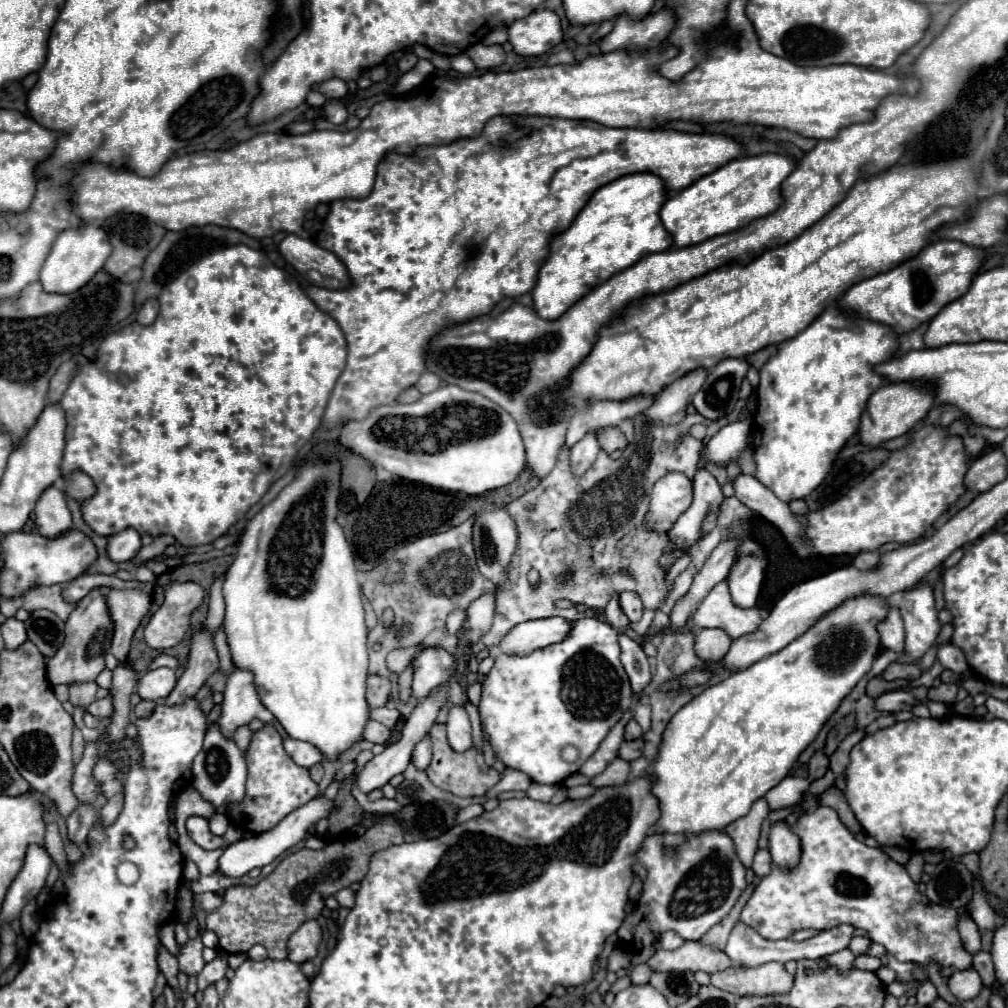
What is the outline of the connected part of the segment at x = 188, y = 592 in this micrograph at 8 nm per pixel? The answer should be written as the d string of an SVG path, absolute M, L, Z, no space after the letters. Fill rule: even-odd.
M173 582L165 588L165 602L145 626L149 648L167 650L177 646L191 628L189 616L201 604L205 590L195 582Z

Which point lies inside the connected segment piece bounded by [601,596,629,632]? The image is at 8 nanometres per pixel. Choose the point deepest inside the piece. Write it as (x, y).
(614, 615)

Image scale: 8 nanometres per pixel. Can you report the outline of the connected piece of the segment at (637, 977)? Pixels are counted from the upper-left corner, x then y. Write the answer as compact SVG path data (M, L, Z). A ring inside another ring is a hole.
M635 964L631 968L631 982L633 984L647 984L651 974L653 974L653 970L647 968L647 964Z

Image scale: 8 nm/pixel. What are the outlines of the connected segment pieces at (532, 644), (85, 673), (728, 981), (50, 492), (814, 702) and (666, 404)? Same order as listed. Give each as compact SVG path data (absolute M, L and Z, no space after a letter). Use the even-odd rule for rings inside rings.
M545 618L517 624L511 632L507 632L503 644L499 644L499 652L507 656L527 656L527 652L561 642L569 634L569 628L571 624L565 618Z
M99 588L91 590L71 612L67 624L65 624L65 642L59 648L59 652L47 660L47 680L59 682L59 684L71 684L71 682L91 682L97 678L97 674L105 668L105 654L111 646L113 638L113 620L109 614L109 606L105 596Z
M767 962L755 968L731 966L723 972L715 972L711 974L711 984L735 996L767 996L789 992L793 986L793 976L787 974L783 964Z
M57 486L43 490L35 504L35 516L39 534L43 534L45 538L57 538L73 528L65 496Z
M853 596L847 598L843 604L839 604L839 608L833 608L831 612L823 614L803 636L795 638L791 644L787 644L787 648L779 650L777 654L771 654L759 662L755 662L753 666L749 666L747 670L739 670L733 672L729 678L725 678L723 682L715 684L715 686L707 686L699 696L695 696L689 704L685 704L669 722L665 734L663 734L663 744L659 748L659 756L651 766L651 774L653 774L653 794L659 798L659 808L661 808L661 818L657 822L657 832L685 832L685 834L699 834L703 830L723 830L729 822L737 820L739 816L745 816L751 810L751 804L765 796L775 784L779 784L789 770L793 768L793 764L797 762L799 754L817 738L819 730L823 728L823 724L829 720L829 716L839 708L841 700L845 696L849 696L849 692L857 686L857 682L871 670L871 664L875 660L875 656L881 650L879 644L879 632L877 632L877 624L881 624L889 614L889 600L883 596Z
M695 368L681 376L679 380L671 382L657 398L657 402L645 412L651 422L663 424L677 424L685 416L687 404L691 404L693 394L703 386L703 380L709 376L707 368Z

